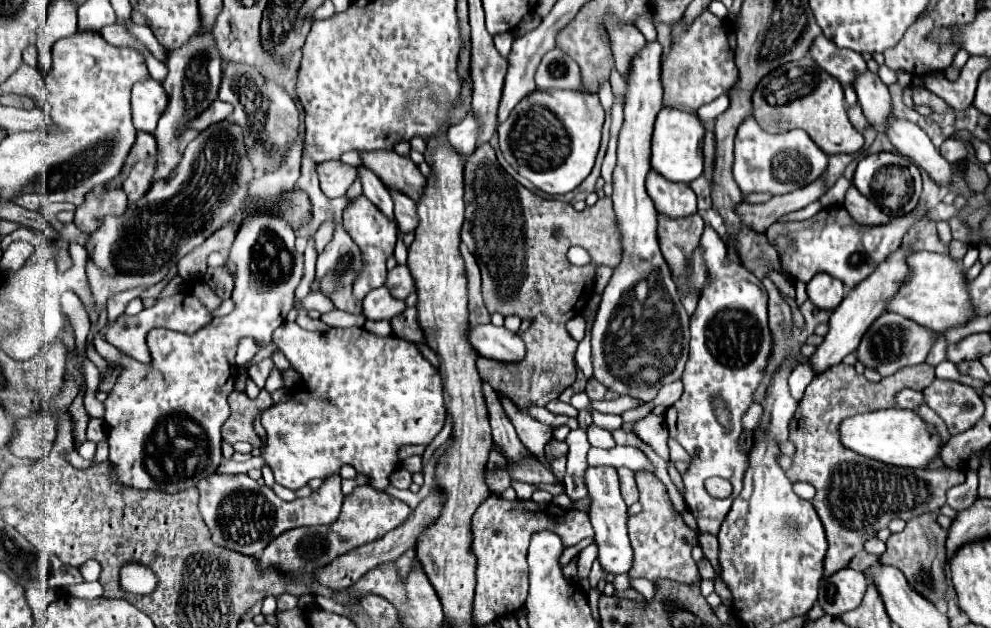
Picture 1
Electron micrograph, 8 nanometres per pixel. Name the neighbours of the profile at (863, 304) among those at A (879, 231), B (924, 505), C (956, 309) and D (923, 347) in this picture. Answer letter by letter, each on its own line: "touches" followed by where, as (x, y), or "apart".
A: touches (876, 267)
B: touches (829, 369)
C: touches (900, 281)
D: touches (868, 328)

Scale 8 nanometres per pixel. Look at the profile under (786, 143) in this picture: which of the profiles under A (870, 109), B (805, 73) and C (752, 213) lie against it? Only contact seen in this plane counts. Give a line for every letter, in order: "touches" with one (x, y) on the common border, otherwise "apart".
A: apart
B: touches (791, 130)
C: touches (797, 188)

